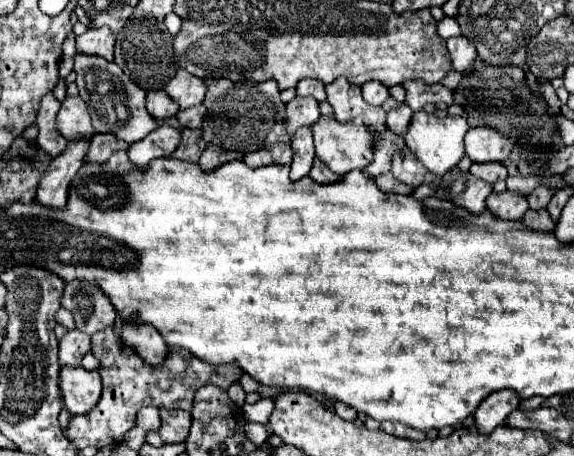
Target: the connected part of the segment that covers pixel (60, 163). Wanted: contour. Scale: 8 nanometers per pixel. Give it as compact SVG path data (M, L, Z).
M87 138L67 140L67 148L55 156L49 170L43 174L37 190L37 202L53 208L61 208L67 202L67 188L71 178L81 168L91 142Z

